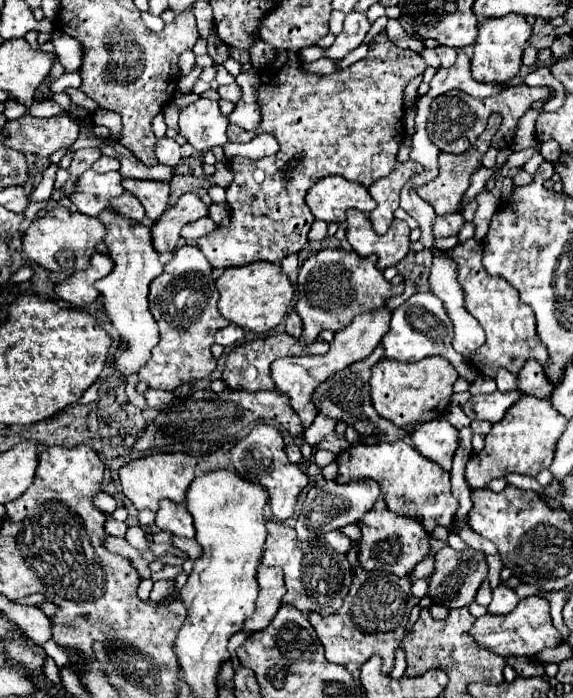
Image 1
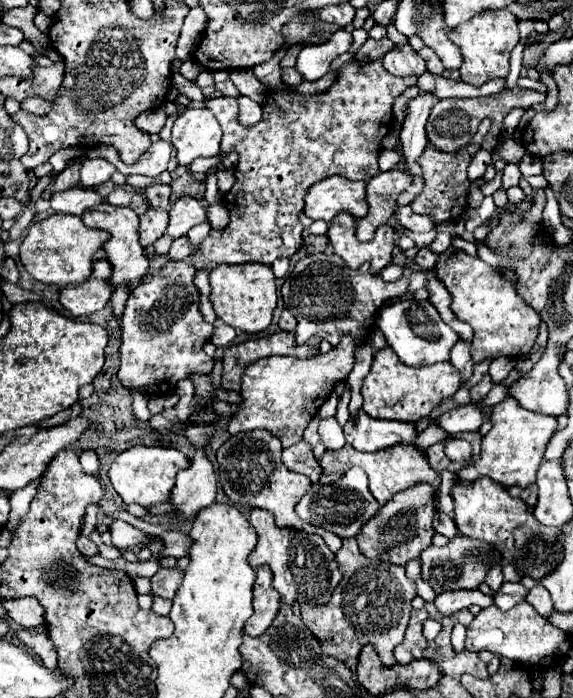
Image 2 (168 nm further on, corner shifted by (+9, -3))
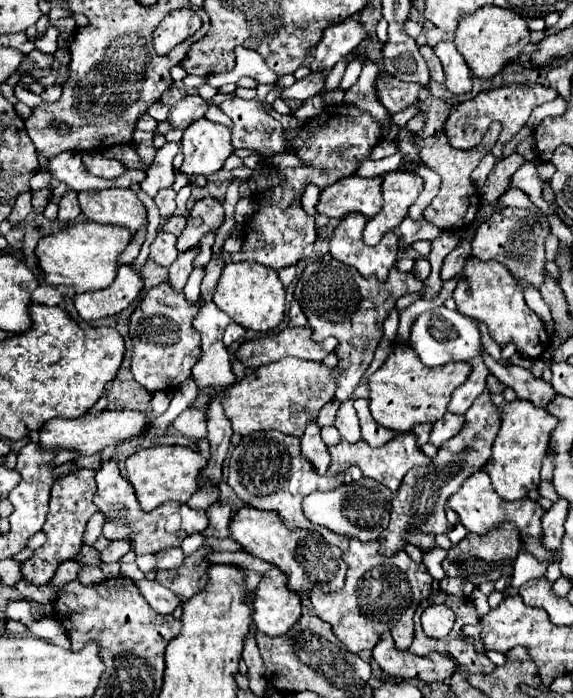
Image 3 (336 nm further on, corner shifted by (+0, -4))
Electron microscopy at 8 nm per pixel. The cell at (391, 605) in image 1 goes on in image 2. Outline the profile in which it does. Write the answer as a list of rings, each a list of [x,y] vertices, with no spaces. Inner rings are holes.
[[[355,538],[343,540],[343,546],[335,554],[335,560],[339,562],[343,580],[337,584],[329,604],[301,606],[303,624],[307,624],[313,636],[317,636],[323,652],[327,652],[327,656],[339,662],[357,658],[361,648],[365,644],[371,644],[377,650],[381,662],[385,666],[393,666],[395,664],[393,648],[405,636],[411,612],[411,600],[417,596],[415,582],[407,580],[405,566],[395,566],[381,560],[367,560],[359,552]]]

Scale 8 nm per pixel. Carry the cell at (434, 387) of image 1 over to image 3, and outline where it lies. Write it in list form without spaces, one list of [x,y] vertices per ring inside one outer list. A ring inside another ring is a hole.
[[[396,343],[378,371],[370,375],[370,411],[378,425],[396,433],[410,431],[418,423],[436,423],[444,417],[448,401],[458,385],[470,375],[467,362],[450,362],[442,367],[424,367],[410,345]]]

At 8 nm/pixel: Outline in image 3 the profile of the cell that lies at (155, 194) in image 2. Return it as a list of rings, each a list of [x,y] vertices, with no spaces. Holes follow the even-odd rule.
[[[174,215],[174,217],[168,219],[168,223],[164,225],[164,231],[166,231],[166,233],[174,233],[174,235],[178,237],[178,235],[184,231],[184,225],[186,225],[186,219]]]

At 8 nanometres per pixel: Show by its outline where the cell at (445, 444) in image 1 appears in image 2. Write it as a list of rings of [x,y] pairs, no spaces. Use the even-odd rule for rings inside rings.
[[[363,410],[345,424],[347,442],[363,452],[377,452],[395,444],[415,444],[415,424],[395,420],[375,420]]]

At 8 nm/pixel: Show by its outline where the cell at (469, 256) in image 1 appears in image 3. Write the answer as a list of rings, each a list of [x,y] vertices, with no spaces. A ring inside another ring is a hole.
[[[468,257],[464,273],[466,279],[458,279],[458,285],[454,289],[454,301],[458,305],[458,313],[486,323],[490,337],[500,347],[504,347],[506,343],[516,343],[518,353],[524,357],[536,359],[550,347],[550,335],[546,333],[542,319],[526,305],[522,289],[516,285],[514,277],[508,273],[508,269],[504,269],[502,263]]]

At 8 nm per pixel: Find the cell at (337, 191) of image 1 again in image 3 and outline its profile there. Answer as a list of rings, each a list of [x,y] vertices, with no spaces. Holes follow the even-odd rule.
[[[348,175],[328,185],[320,193],[316,211],[326,217],[342,219],[348,213],[362,213],[364,217],[374,217],[382,209],[382,179],[380,177],[358,177]]]

